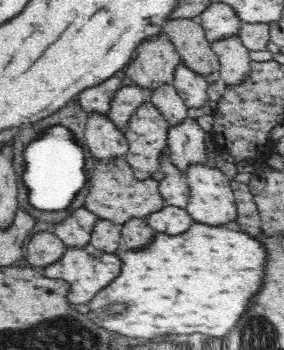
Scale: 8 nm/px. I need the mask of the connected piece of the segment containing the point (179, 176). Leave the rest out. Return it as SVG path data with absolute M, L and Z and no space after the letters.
M167 150L161 157L161 169L165 175L159 181L159 191L163 201L168 207L178 207L179 209L186 209L189 203L189 186L184 176L168 158Z

